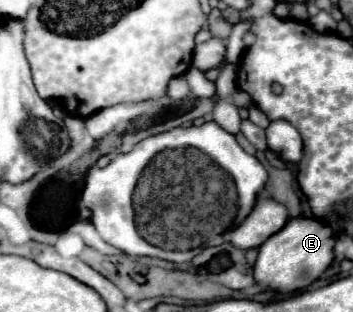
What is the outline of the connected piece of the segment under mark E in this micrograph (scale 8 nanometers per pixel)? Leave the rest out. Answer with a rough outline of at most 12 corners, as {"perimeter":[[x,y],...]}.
{"perimeter":[[289,219],[259,247],[265,291],[309,287],[331,265],[333,231]]}

